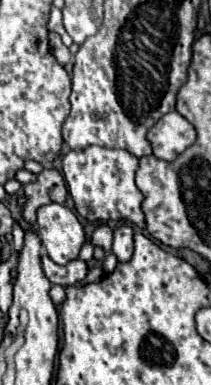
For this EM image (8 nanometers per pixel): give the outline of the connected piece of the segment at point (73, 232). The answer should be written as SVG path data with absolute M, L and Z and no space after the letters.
M46 204L38 210L36 226L42 246L56 264L68 264L78 258L82 244L86 242L84 228L78 222L76 214L64 204Z

